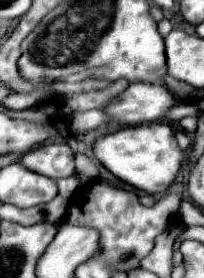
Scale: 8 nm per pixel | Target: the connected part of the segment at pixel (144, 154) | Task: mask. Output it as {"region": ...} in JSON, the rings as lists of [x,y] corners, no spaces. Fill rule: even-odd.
{"region":[[[164,122],[126,126],[126,128],[118,128],[114,132],[102,134],[94,140],[92,152],[108,172],[112,172],[122,182],[138,190],[144,190],[148,194],[166,192],[180,170],[182,158],[186,156],[184,150],[178,148],[172,128]]]}

